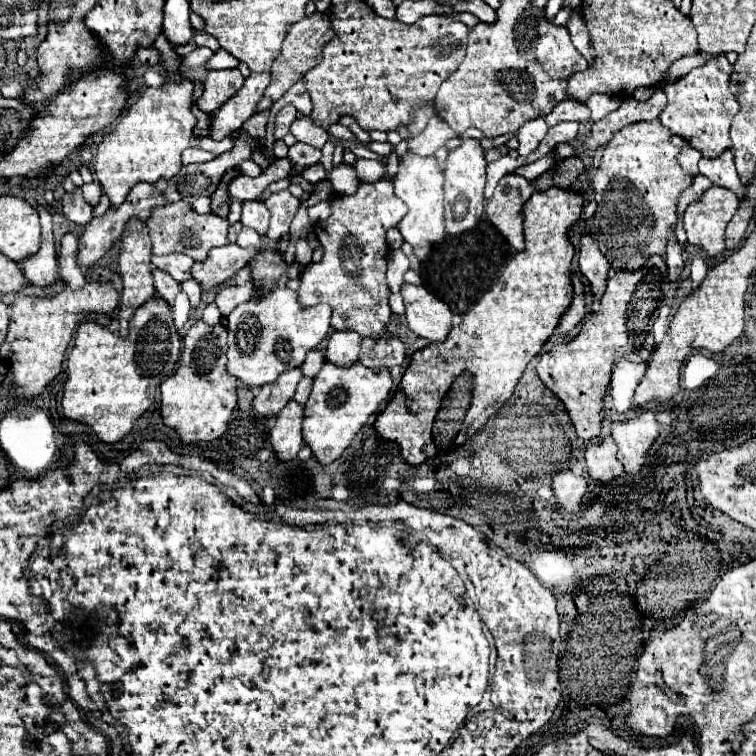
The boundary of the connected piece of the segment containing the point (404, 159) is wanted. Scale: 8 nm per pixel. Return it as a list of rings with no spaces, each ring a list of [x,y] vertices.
[[[406,151],[400,157],[398,173],[394,175],[392,183],[394,183],[396,195],[408,207],[408,213],[398,223],[398,229],[404,237],[404,241],[408,241],[414,247],[414,255],[420,261],[424,261],[424,259],[428,259],[430,247],[444,239],[444,191],[442,191],[444,173],[442,173],[438,159],[434,155],[418,157],[416,153]]]

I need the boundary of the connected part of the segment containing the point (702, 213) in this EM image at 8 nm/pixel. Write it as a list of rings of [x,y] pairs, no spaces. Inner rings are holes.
[[[710,187],[698,201],[692,201],[684,211],[684,229],[688,241],[702,247],[708,257],[724,251],[724,231],[740,201],[724,187]]]

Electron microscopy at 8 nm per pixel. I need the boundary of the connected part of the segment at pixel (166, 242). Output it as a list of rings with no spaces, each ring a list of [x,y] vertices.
[[[178,201],[162,207],[154,207],[148,217],[150,227],[150,239],[152,239],[152,253],[154,255],[168,255],[168,253],[184,253],[192,257],[194,261],[204,261],[208,251],[218,245],[226,245],[228,239],[228,221],[210,213],[210,215],[198,215],[188,203]]]

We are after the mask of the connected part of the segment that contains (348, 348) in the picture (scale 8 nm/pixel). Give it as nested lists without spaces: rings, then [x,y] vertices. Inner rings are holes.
[[[346,329],[346,333],[332,331],[328,339],[328,347],[326,347],[326,359],[336,365],[344,365],[344,367],[352,365],[354,361],[358,361],[360,341],[362,337],[358,337],[358,333],[350,329]]]

